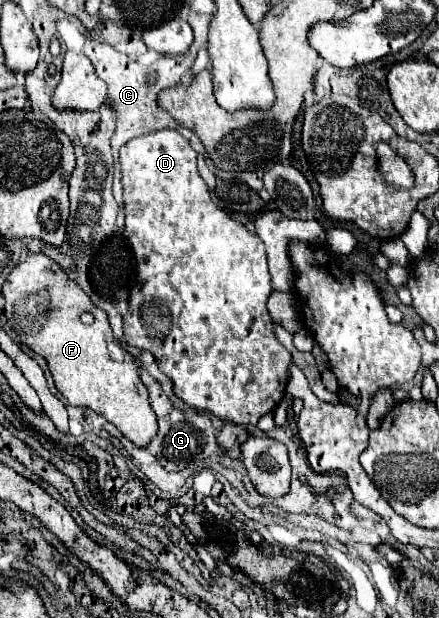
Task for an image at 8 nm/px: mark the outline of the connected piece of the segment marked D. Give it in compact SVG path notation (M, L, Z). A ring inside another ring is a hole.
M161 130L153 134L145 134L141 138L133 138L119 150L119 162L121 162L121 184L123 184L123 212L125 212L125 238L133 250L133 256L137 260L137 280L139 288L129 294L129 312L123 316L123 334L129 346L135 346L139 350L149 350L163 374L167 374L173 382L173 392L177 398L181 398L187 406L195 410L209 412L217 416L223 422L231 422L235 426L247 428L249 424L255 426L257 420L263 414L269 414L275 410L275 406L281 402L285 394L285 386L289 380L289 366L293 364L291 354L285 350L285 346L275 338L273 320L267 312L267 298L271 294L271 276L267 268L267 252L265 244L257 234L251 234L243 224L235 222L229 214L225 214L213 200L207 190L207 184L197 172L197 152L185 142L185 138L177 130Z

